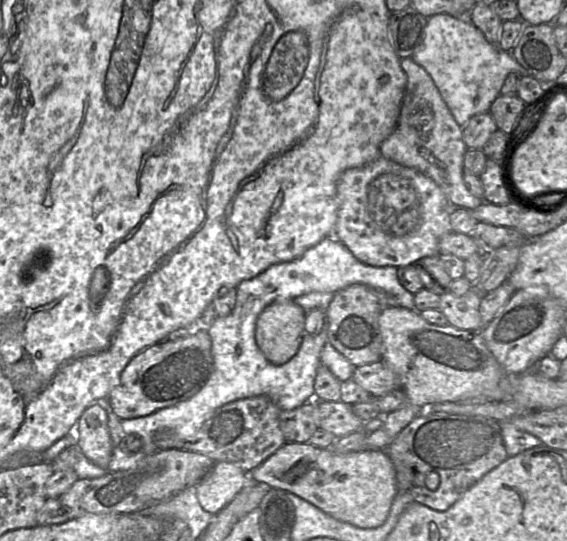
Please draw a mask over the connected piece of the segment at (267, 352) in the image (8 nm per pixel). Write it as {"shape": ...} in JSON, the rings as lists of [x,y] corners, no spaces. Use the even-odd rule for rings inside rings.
{"shape":[[[293,300],[274,302],[257,317],[255,340],[264,357],[274,365],[288,362],[305,334],[305,312]]]}

